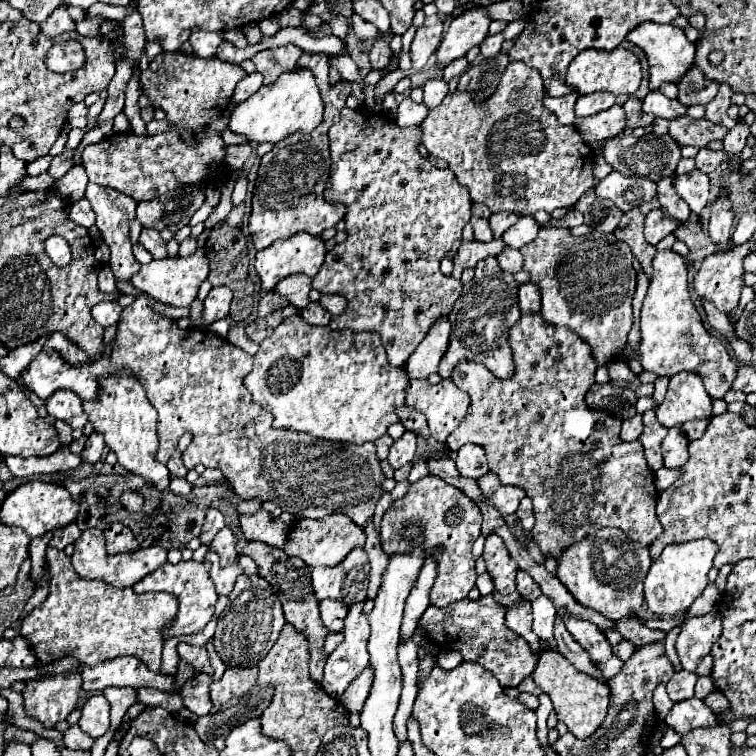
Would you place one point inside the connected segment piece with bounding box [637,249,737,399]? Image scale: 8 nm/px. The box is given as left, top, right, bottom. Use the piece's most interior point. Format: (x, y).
(673, 339)

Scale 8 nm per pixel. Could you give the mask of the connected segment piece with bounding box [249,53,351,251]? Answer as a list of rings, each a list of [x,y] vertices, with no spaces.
[[[303,53],[299,59],[297,67],[305,67],[311,69],[313,75],[317,77],[317,85],[325,103],[325,113],[323,113],[323,121],[319,123],[319,127],[315,127],[309,135],[295,135],[295,137],[287,137],[283,141],[279,141],[269,153],[263,155],[261,159],[261,167],[257,173],[257,181],[255,181],[255,191],[253,191],[253,211],[249,217],[249,233],[253,239],[253,245],[257,251],[269,247],[273,241],[277,239],[287,239],[295,233],[311,233],[311,235],[321,235],[325,229],[335,227],[343,217],[345,217],[345,207],[343,205],[333,205],[327,203],[323,199],[323,189],[327,185],[329,179],[329,149],[327,149],[327,131],[331,125],[335,125],[339,121],[339,111],[345,105],[345,99],[351,91],[351,87],[345,81],[339,81],[335,85],[329,85],[329,57],[327,55],[311,55],[311,53]]]

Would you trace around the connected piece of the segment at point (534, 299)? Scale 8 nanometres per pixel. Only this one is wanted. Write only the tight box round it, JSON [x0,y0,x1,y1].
[519,283,541,313]

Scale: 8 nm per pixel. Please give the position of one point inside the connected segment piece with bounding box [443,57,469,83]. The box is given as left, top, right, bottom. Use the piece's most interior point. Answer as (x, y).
(456, 69)

